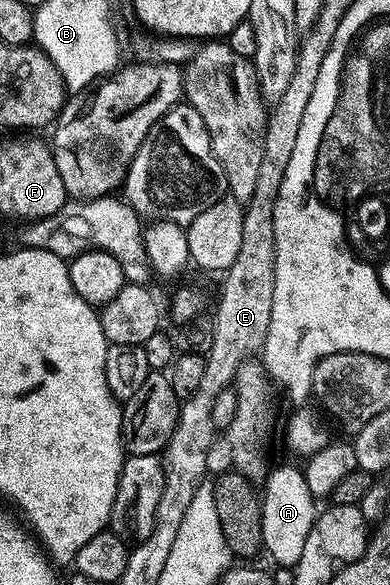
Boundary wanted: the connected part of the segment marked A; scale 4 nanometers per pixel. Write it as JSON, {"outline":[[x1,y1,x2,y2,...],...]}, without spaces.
{"outline":[[302,469,275,470,268,473,263,490,261,488,261,532,263,533,263,550,272,558,276,567,294,567,304,551,306,537,313,528,317,515,317,500,305,484]]}

